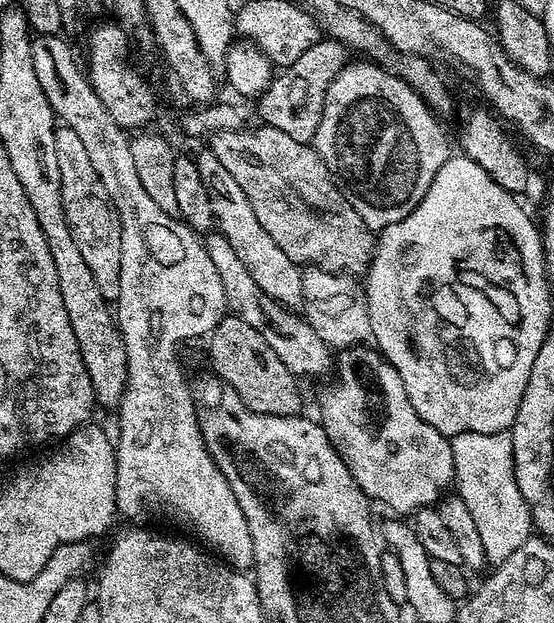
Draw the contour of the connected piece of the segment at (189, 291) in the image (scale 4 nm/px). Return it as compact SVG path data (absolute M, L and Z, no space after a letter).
M58 33L36 34L32 38L33 70L37 73L37 82L41 84L41 90L45 92L56 120L62 126L73 129L73 133L77 133L77 138L85 144L89 162L93 164L97 177L101 177L101 185L105 185L105 193L109 193L109 201L121 221L121 257L117 280L119 308L116 306L113 314L125 345L127 388L117 408L120 437L115 449L116 512L122 518L124 515L127 519L139 519L142 515L159 515L164 511L177 522L188 523L220 560L236 569L250 568L255 558L245 513L241 513L241 505L237 505L237 497L233 497L229 481L225 481L221 469L217 469L213 457L207 452L195 412L193 387L189 379L187 383L183 367L175 356L179 343L195 339L198 335L210 336L212 329L228 314L220 274L204 247L204 240L186 223L159 208L153 202L153 197L149 197L149 192L141 186L128 132L117 125L113 117L109 117L109 109L101 105L101 97L93 89L86 70L80 60L79 63L75 60L74 49L62 37Z

